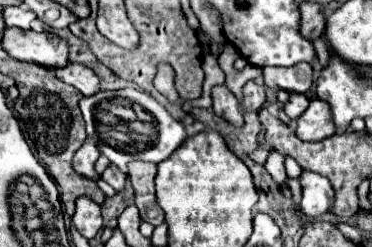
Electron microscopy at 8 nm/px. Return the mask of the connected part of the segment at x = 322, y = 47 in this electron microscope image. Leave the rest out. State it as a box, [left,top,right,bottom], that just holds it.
[314,37,330,65]

